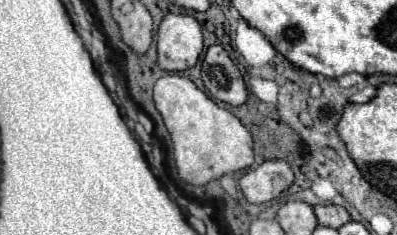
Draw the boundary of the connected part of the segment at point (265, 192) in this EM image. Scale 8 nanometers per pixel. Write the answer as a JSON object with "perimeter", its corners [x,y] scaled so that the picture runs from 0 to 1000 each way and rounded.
{"perimeter":[[[670,681],[605,757],[605,800],[625,860],[660,868],[710,826],[720,800],[736,791],[736,774],[741,740],[725,689]]]}

